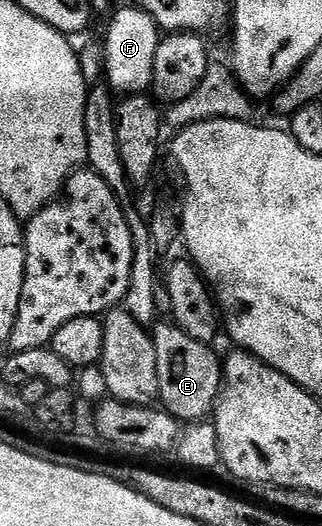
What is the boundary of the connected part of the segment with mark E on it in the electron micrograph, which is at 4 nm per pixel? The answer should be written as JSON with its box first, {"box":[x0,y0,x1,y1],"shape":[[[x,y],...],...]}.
{"box":[151,323,224,422],"shape":[[[157,323],[151,333],[154,354],[158,354],[158,400],[163,411],[181,422],[205,419],[215,409],[224,383],[221,357],[216,357],[209,345],[190,338],[175,323]]]}

